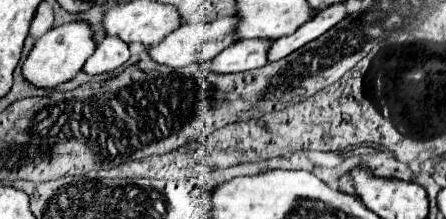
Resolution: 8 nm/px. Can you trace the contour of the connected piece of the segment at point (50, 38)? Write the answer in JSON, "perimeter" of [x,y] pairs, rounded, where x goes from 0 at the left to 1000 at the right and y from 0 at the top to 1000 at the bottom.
{"perimeter":[[[164,96],[164,105],[150,105],[150,114],[137,114],[137,123],[105,142],[78,196],[70,242],[61,251],[61,269],[47,306],[52,361],[61,379],[70,379],[74,397],[87,397],[87,406],[123,406],[137,379],[159,370],[182,324],[195,260],[204,260],[213,233],[213,187],[204,160],[209,151],[204,151],[200,114],[186,96]]]}

